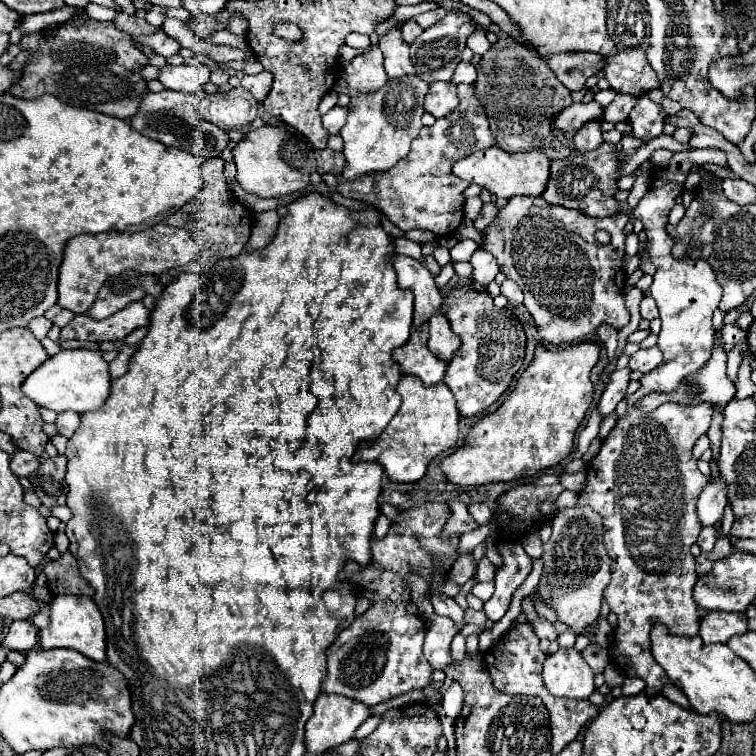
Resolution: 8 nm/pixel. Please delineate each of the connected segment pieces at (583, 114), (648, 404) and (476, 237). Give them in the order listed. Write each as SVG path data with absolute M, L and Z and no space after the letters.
M597 101L591 103L573 103L565 111L561 111L555 119L557 129L561 129L565 135L573 135L583 127L583 123L589 121L603 121L603 107Z
M717 331L717 333L715 333L715 345L713 345L713 351L711 351L711 359L709 359L695 375L691 375L691 379L687 379L687 383L681 383L671 395L667 395L667 393L651 393L651 395L639 399L637 409L641 409L641 411L653 411L655 407L659 407L659 405L665 403L665 401L673 401L673 403L679 403L679 405L711 403L711 407L725 409L725 405L735 397L735 385L733 385L733 381L727 377L725 365L727 365L727 353L725 353L725 349L723 349L721 333Z
M465 219L465 221L461 223L461 227L457 229L457 235L459 235L459 237L473 239L479 247L483 245L483 235L481 235L479 231L475 231L475 227L473 227L473 221L471 221L471 219Z

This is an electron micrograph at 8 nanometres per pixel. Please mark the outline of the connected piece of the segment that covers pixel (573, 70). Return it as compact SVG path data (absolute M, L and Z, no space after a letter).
M567 53L567 55L549 55L549 69L557 75L557 79L569 87L569 91L583 89L585 81L591 75L597 75L605 67L605 59L595 53Z

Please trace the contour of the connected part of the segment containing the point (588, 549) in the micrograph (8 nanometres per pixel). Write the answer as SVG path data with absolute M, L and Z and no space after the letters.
M571 507L563 509L553 517L553 533L547 543L543 543L543 575L537 585L537 595L543 599L547 607L557 613L557 619L569 627L571 633L583 635L585 629L597 625L599 609L601 609L601 595L611 579L611 559L603 545L603 525L601 517L589 507Z

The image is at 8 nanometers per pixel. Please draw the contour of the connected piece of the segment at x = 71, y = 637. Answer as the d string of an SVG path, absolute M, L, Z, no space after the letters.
M63 595L55 597L51 601L51 615L49 615L49 627L39 631L39 641L43 649L55 649L55 647L69 647L77 649L85 657L93 661L107 661L105 655L105 625L101 611L97 609L95 601L91 597L75 597L75 595Z

